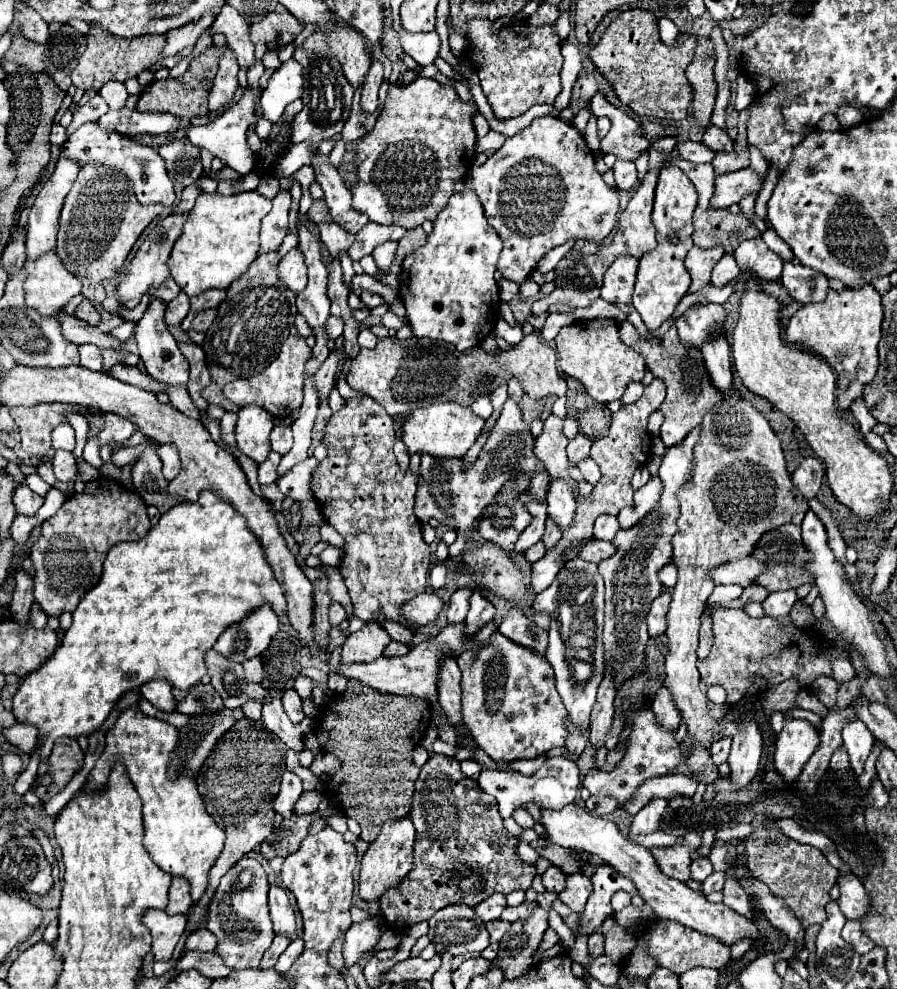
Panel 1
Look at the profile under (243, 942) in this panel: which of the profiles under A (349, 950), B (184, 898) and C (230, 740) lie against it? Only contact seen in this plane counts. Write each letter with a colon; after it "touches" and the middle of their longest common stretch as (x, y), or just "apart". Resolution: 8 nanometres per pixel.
A: apart
B: apart
C: touches (219, 881)

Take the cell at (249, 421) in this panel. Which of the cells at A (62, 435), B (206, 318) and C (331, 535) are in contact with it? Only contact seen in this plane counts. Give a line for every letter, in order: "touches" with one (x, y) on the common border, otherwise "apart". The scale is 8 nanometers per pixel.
A: apart
B: apart
C: apart

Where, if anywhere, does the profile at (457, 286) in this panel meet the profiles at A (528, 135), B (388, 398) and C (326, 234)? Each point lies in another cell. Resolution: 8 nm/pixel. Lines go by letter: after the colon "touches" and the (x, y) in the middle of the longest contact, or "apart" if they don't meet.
A: touches (488, 223)
B: touches (447, 342)
C: apart

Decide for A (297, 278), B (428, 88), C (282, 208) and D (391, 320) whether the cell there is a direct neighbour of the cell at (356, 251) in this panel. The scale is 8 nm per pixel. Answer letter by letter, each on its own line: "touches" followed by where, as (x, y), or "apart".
A: apart
B: touches (388, 224)
C: apart
D: apart

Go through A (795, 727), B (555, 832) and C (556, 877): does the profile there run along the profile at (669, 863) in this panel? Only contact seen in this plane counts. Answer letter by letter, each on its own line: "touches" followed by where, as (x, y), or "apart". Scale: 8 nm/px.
A: apart
B: touches (665, 873)
C: apart

